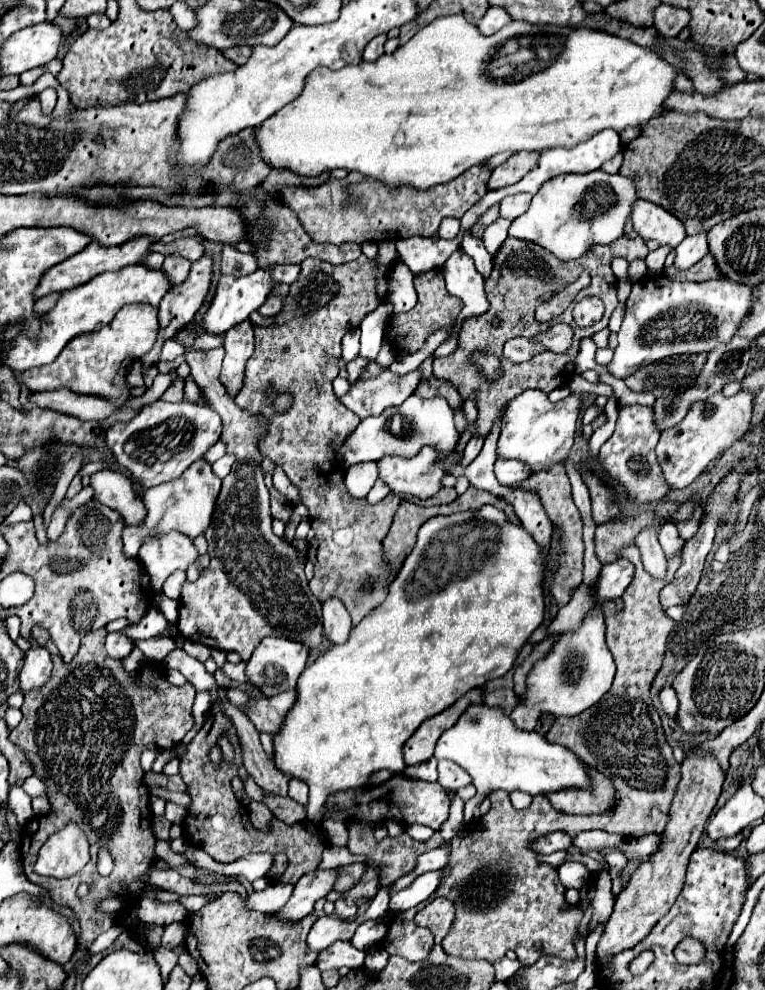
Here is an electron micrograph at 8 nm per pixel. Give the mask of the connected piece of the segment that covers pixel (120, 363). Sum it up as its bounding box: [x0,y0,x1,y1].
[21,305,159,403]

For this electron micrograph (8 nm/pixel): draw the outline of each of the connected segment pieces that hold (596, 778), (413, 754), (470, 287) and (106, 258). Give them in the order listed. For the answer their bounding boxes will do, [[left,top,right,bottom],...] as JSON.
[[549,769,615,815],[403,689,483,765],[443,251,489,331],[35,239,151,301]]

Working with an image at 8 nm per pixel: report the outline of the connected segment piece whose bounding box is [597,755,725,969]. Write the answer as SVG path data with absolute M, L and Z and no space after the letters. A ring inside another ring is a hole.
M691 755L681 765L681 781L677 785L677 793L673 797L669 809L669 821L665 831L661 833L659 849L639 865L639 869L631 875L627 887L617 895L613 915L605 925L605 931L597 943L597 965L609 967L611 959L625 951L633 949L651 929L655 923L671 909L679 891L685 883L685 871L689 865L691 853L697 849L697 843L703 835L705 823L721 795L721 785L725 781L723 771L719 771L719 763L715 759L699 759L699 755Z

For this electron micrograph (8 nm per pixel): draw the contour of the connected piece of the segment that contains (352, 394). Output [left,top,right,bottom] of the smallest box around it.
[341,369,421,419]

